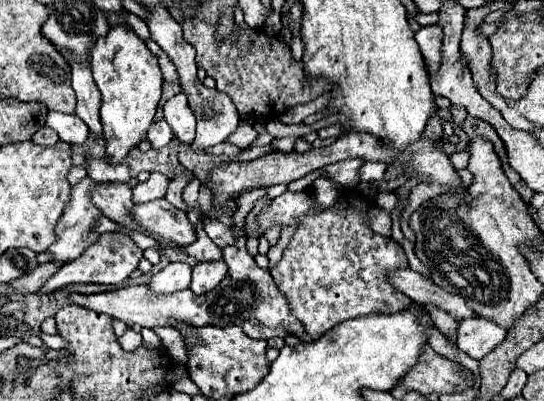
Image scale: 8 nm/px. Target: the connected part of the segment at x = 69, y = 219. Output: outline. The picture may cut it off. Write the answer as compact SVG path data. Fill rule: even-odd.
M84 178L84 180L80 180L76 186L72 186L72 190L70 190L70 202L66 204L66 210L64 210L64 214L62 214L60 222L56 224L56 230L54 230L56 240L54 240L54 244L46 250L46 252L52 256L52 262L66 264L66 262L70 262L70 260L78 258L78 256L80 256L88 246L92 246L92 244L94 244L94 242L96 242L104 232L121 231L127 233L133 238L133 240L135 240L136 244L143 251L148 248L153 248L161 254L163 248L160 247L151 237L142 235L138 232L131 232L121 226L118 226L118 224L116 224L116 222L112 222L110 218L106 218L106 216L98 214L98 208L96 208L96 206L90 202L90 198L88 198L88 190L90 190L90 186L94 186L94 184L96 184L94 180Z

